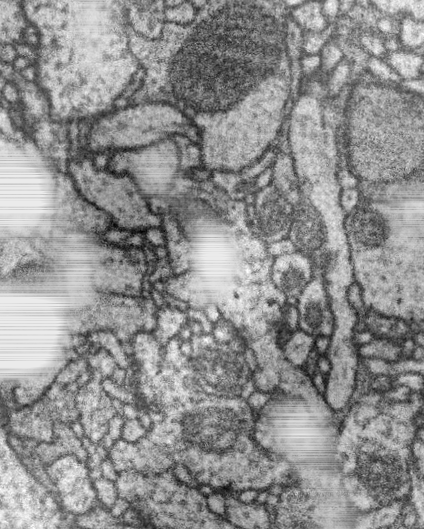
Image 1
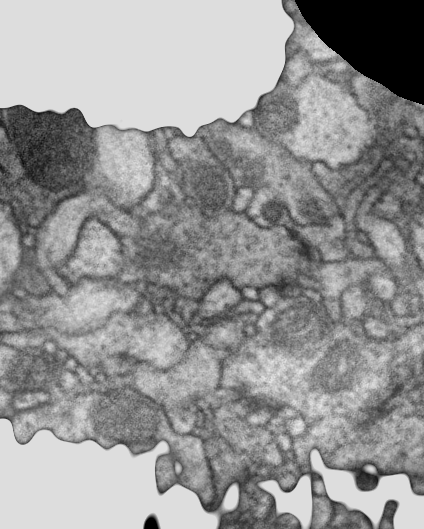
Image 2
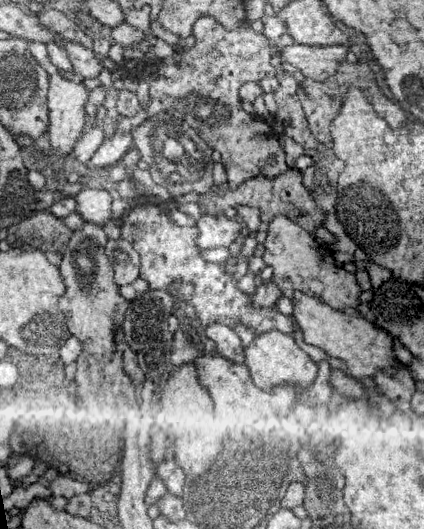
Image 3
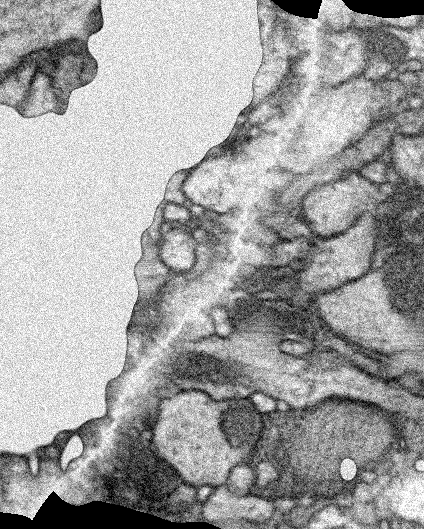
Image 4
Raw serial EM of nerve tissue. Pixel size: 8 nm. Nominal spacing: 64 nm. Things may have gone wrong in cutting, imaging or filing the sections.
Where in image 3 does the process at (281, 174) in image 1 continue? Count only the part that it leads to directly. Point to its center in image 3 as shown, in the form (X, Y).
(130, 365)

